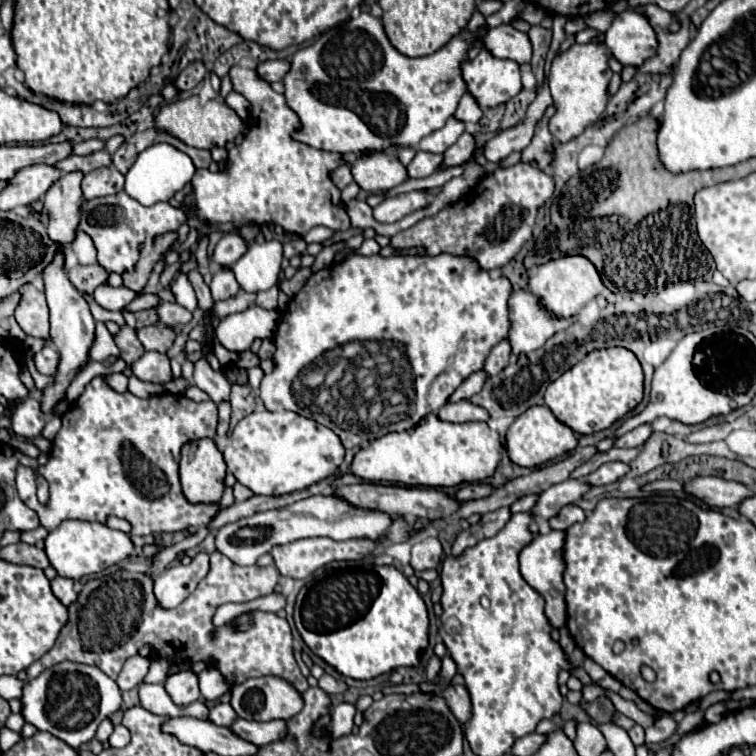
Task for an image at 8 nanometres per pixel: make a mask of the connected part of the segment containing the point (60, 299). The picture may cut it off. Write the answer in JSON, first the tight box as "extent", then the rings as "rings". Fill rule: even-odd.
{"extent":[42,251,96,413],"rings":[[[56,251],[50,265],[44,267],[42,277],[44,277],[44,285],[46,285],[46,301],[50,307],[50,341],[60,351],[60,365],[54,375],[56,383],[46,387],[44,397],[42,397],[42,411],[50,413],[54,409],[54,405],[66,395],[66,387],[70,385],[70,381],[80,373],[80,369],[84,369],[84,365],[88,361],[88,349],[94,341],[96,321],[88,309],[88,303],[84,301],[84,297],[78,293],[78,289],[68,279],[66,251]]]}

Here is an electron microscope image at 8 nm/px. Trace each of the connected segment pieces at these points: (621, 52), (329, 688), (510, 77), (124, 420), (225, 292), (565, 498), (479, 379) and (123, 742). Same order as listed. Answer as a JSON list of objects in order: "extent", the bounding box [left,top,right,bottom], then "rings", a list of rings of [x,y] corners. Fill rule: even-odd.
[{"extent":[604,9,658,67],"rings":[[[636,9],[618,13],[608,27],[604,41],[622,65],[634,67],[640,67],[646,59],[654,57],[658,49],[658,39],[648,21],[648,15]]]},{"extent":[320,675,348,695],"rings":[[[324,675],[324,679],[320,679],[320,687],[322,687],[322,691],[326,691],[328,695],[332,695],[332,693],[344,693],[344,691],[348,689],[344,681],[338,681],[338,679],[330,677],[330,675]]]},{"extent":[462,49,522,109],"rings":[[[480,49],[474,59],[466,59],[466,63],[462,63],[462,73],[468,83],[468,91],[482,109],[506,103],[522,89],[518,63],[498,59],[486,49]]]},{"extent":[16,377,218,535],"rings":[[[94,377],[84,393],[72,403],[72,407],[62,415],[62,429],[58,431],[58,435],[54,437],[52,441],[52,449],[50,449],[50,455],[48,455],[48,463],[46,465],[40,465],[38,469],[26,469],[26,467],[18,467],[18,475],[16,475],[16,487],[18,487],[18,493],[20,493],[20,499],[38,513],[40,517],[40,525],[46,527],[48,531],[54,531],[60,527],[62,521],[68,521],[68,519],[76,519],[76,521],[104,521],[108,515],[116,515],[120,519],[126,519],[132,529],[130,529],[130,535],[156,535],[156,533],[176,533],[176,531],[184,531],[188,527],[202,527],[206,525],[216,513],[218,513],[218,505],[192,505],[192,503],[186,503],[186,497],[182,495],[182,489],[180,489],[180,475],[178,475],[178,465],[180,465],[180,451],[186,443],[194,441],[194,439],[214,439],[216,437],[216,427],[218,427],[218,409],[216,409],[216,403],[214,401],[202,401],[202,403],[196,403],[184,395],[172,395],[172,393],[162,393],[162,395],[156,395],[156,397],[150,397],[150,399],[140,399],[140,397],[134,397],[132,393],[118,393],[114,391],[106,381],[104,377]],[[42,475],[48,485],[50,485],[50,501],[48,505],[42,505],[36,497],[36,477]]]},{"extent":[210,269,240,301],"rings":[[[218,269],[214,273],[214,279],[210,283],[210,291],[212,291],[212,297],[216,301],[230,299],[238,289],[240,289],[240,285],[238,285],[238,281],[230,269]]]},{"extent":[532,479,590,519],"rings":[[[568,479],[568,481],[556,483],[556,485],[552,485],[550,489],[546,489],[546,491],[540,493],[540,501],[538,501],[536,507],[532,509],[532,513],[550,519],[550,517],[556,515],[564,505],[576,503],[576,501],[582,499],[588,491],[590,491],[590,485],[588,485],[584,479]]]},{"extent":[450,371,488,401],"rings":[[[476,371],[474,375],[470,375],[462,385],[464,387],[458,387],[458,391],[450,397],[450,401],[458,401],[458,399],[470,399],[472,395],[476,395],[478,391],[482,391],[484,383],[486,383],[488,375],[486,371]]]},{"extent":[108,724,131,748],"rings":[[[119,724],[115,726],[115,729],[108,739],[111,747],[122,748],[125,747],[131,739],[130,732],[124,725]]]}]

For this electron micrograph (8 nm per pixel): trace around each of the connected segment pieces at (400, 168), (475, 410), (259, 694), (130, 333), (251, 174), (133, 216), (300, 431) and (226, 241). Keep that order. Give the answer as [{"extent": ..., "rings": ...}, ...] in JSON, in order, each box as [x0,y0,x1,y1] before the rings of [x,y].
[{"extent":[350,151,410,193],"rings":[[[372,151],[370,155],[356,159],[350,169],[354,181],[368,193],[386,193],[410,179],[406,167],[394,153]]]},{"extent":[440,401,488,423],"rings":[[[458,401],[458,403],[446,403],[440,413],[440,421],[448,423],[468,423],[468,421],[488,421],[486,411],[482,407],[474,407],[470,401]]]},{"extent":[230,675,304,719],"rings":[[[276,675],[248,679],[246,683],[232,685],[230,691],[230,705],[242,719],[290,719],[304,707],[300,691],[290,681]]]},{"extent":[114,325,144,365],"rings":[[[128,325],[120,329],[120,333],[114,337],[114,341],[116,341],[118,349],[120,349],[120,357],[122,357],[128,365],[136,363],[136,361],[144,355],[144,347],[142,347],[142,343],[138,341],[136,331],[134,331],[132,327],[128,327]]]},{"extent":[192,65,350,235],"rings":[[[234,65],[228,75],[230,75],[234,91],[244,95],[252,105],[250,127],[248,127],[242,143],[238,143],[234,147],[236,153],[230,153],[226,177],[224,175],[212,175],[212,171],[208,171],[208,169],[196,171],[196,175],[192,179],[192,193],[194,193],[196,205],[192,209],[198,215],[198,219],[200,221],[206,219],[212,223],[230,223],[232,221],[234,225],[274,223],[274,225],[282,225],[288,233],[296,233],[296,235],[306,235],[316,225],[324,225],[324,227],[330,227],[334,231],[346,231],[350,227],[350,219],[348,219],[344,205],[340,201],[340,189],[330,179],[334,169],[338,169],[340,165],[346,165],[342,155],[314,149],[306,143],[296,141],[292,137],[292,133],[302,127],[298,115],[288,107],[286,97],[276,93],[270,87],[270,83],[266,83],[256,73],[256,69]]]},{"extent":[80,191,186,273],"rings":[[[126,191],[108,197],[98,197],[84,203],[82,217],[80,217],[80,229],[88,233],[96,245],[98,263],[104,269],[116,273],[122,273],[124,269],[132,269],[132,265],[138,259],[140,243],[152,241],[154,235],[158,233],[176,231],[182,223],[186,223],[186,213],[182,209],[176,209],[170,203],[156,203],[152,207],[144,207],[136,199],[132,199]]]},{"extent":[224,411,344,495],"rings":[[[254,411],[234,427],[224,461],[228,471],[254,495],[284,495],[334,475],[344,461],[344,447],[334,431],[298,413]]]},{"extent":[212,233,248,265],"rings":[[[226,233],[216,243],[216,249],[212,253],[212,261],[218,265],[232,265],[246,253],[246,249],[248,249],[248,245],[244,243],[244,239],[240,235]]]}]

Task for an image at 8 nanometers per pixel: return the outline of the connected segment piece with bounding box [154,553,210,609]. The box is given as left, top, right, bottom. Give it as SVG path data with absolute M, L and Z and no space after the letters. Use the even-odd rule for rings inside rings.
M198 553L190 565L176 565L154 577L154 595L158 605L164 609L178 607L208 575L210 557L208 553Z

